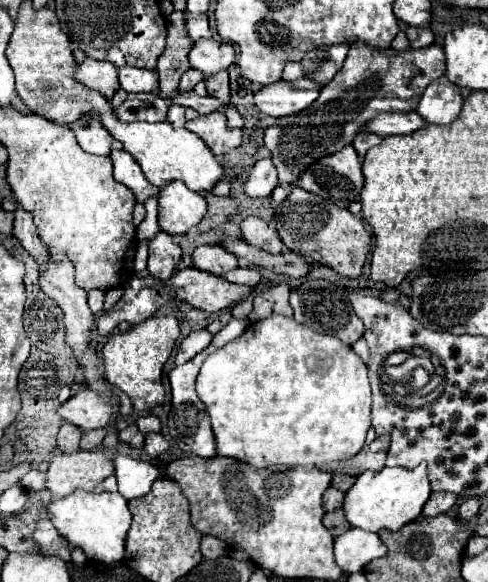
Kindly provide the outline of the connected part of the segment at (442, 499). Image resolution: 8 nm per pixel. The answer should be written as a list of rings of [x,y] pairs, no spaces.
[[[437,492],[437,494],[431,494],[427,504],[423,506],[423,516],[437,516],[437,514],[445,514],[449,512],[457,502],[457,496],[455,494],[449,494],[449,492]]]

